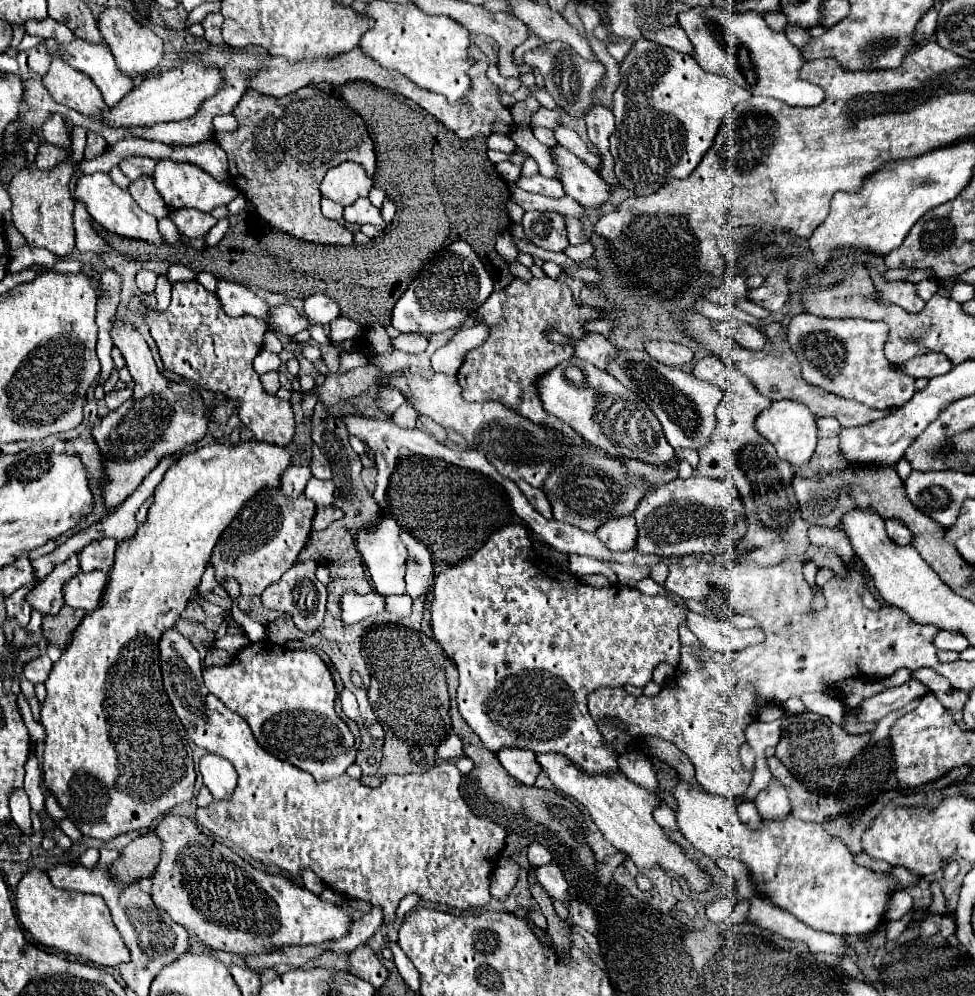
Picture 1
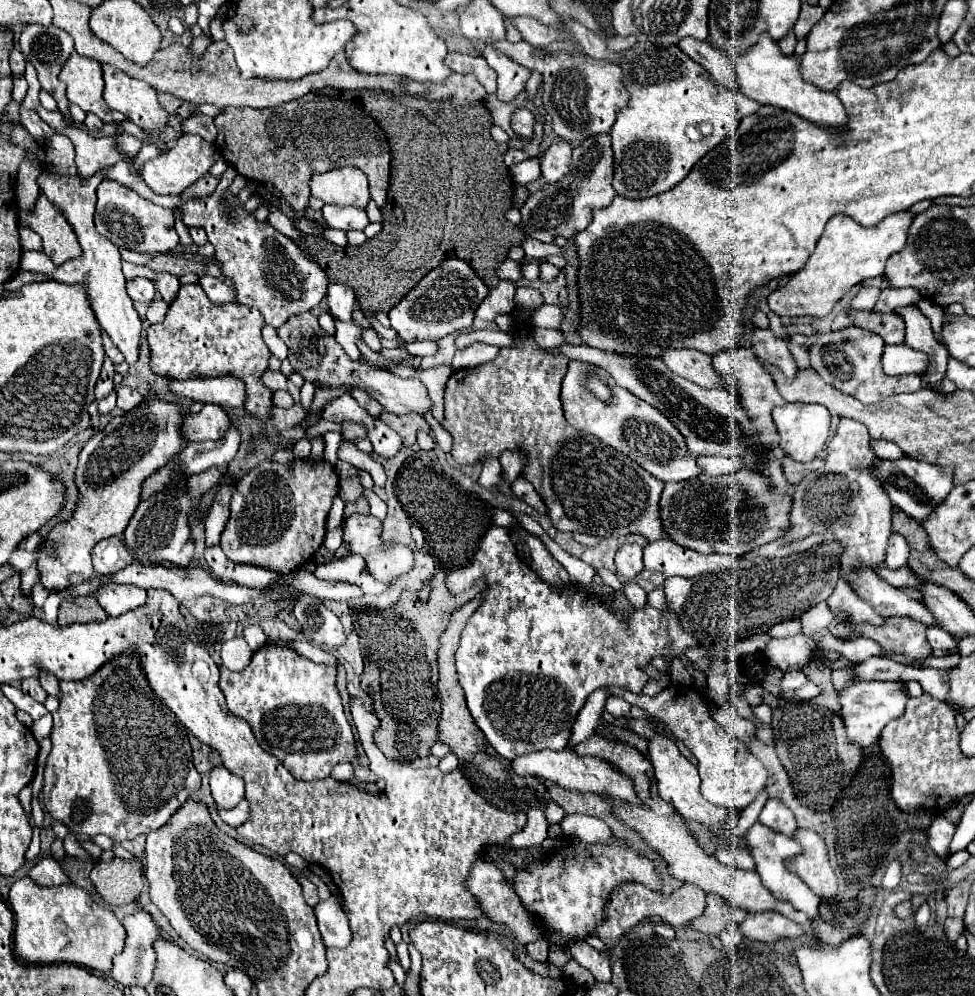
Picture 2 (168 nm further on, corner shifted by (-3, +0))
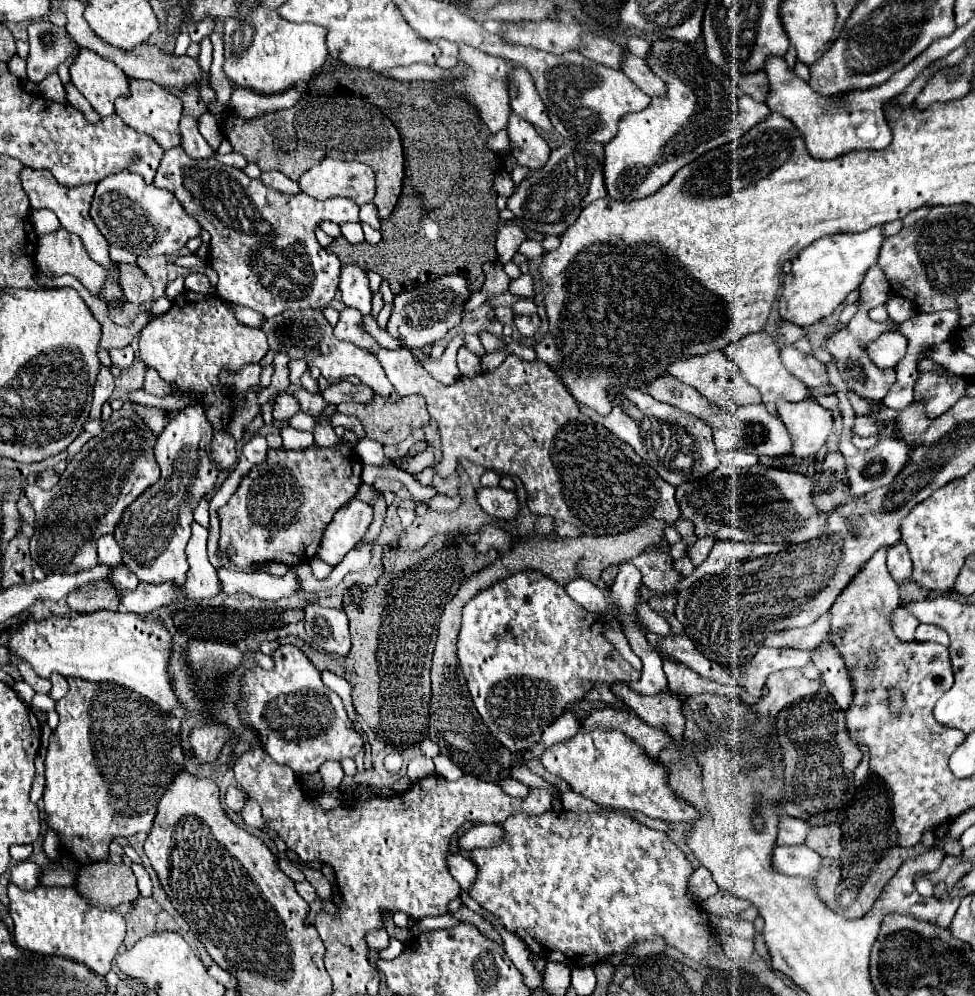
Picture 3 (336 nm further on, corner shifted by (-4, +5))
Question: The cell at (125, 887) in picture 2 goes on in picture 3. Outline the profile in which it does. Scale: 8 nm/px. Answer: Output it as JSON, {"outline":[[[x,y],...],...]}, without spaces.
{"outline":[[[110,861],[84,865],[78,873],[78,891],[94,905],[106,909],[116,909],[122,903],[132,903],[140,895],[132,869],[124,863]]]}

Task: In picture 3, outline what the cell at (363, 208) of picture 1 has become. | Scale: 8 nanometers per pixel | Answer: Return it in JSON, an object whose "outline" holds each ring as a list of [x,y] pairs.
{"outline":[[[172,147],[164,153],[164,159],[154,177],[154,185],[160,189],[168,189],[182,203],[184,211],[194,217],[202,229],[212,235],[210,247],[210,267],[218,273],[216,291],[222,299],[238,305],[246,305],[264,317],[274,317],[284,311],[294,309],[324,309],[338,290],[341,262],[334,254],[327,253],[316,240],[314,229],[320,221],[330,219],[334,223],[360,221],[360,207],[346,197],[330,197],[318,201],[308,195],[286,197],[284,193],[272,193],[272,189],[264,187],[260,179],[250,179],[244,171],[226,167],[216,163],[216,159],[194,161],[186,157],[182,147]]]}

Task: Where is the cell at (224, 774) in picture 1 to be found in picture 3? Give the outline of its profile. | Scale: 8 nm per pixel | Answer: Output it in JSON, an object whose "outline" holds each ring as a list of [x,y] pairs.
{"outline":[[[228,787],[228,791],[226,791],[226,805],[232,809],[232,811],[240,811],[242,809],[242,805],[244,805],[244,793],[242,793],[242,789],[238,789],[238,787]]]}

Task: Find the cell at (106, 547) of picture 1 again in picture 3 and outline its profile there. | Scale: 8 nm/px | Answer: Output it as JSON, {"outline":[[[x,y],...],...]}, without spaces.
{"outline":[[[102,535],[98,539],[98,563],[106,563],[106,565],[122,563],[122,549],[112,535]]]}

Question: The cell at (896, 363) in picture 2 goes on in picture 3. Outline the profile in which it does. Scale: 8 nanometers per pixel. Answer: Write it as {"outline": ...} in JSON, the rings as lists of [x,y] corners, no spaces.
{"outline":[[[882,333],[876,341],[866,345],[870,359],[882,369],[894,367],[904,357],[906,347],[908,339],[900,333]]]}

